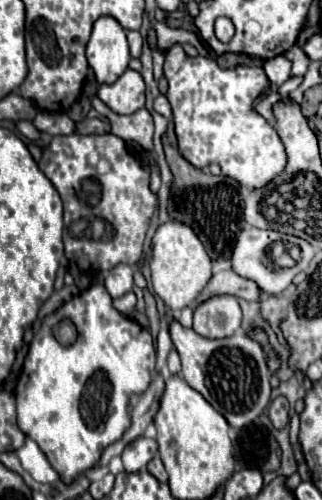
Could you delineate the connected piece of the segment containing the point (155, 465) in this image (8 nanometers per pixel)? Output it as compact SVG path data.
M154 457L154 459L148 463L148 471L150 471L160 483L166 483L166 481L168 481L168 473L166 473L160 457Z

